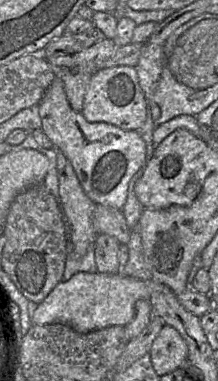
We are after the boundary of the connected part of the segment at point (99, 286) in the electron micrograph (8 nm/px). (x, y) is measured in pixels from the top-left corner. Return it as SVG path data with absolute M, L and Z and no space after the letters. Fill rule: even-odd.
M78 272L69 280L61 281L40 302L32 314L33 324L62 323L78 333L89 333L111 325L126 326L134 315L137 300L149 300L149 280L129 276Z

